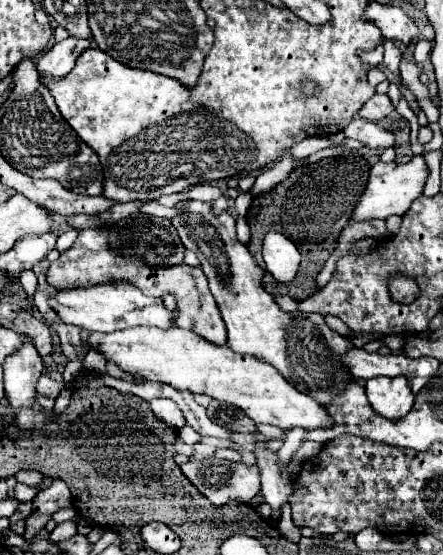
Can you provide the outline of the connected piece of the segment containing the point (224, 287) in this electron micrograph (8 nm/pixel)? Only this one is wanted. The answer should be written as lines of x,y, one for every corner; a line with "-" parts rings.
186,201
184,211
170,219
186,249
194,251
210,281
210,291
218,303
228,329
228,347
234,353
254,355
274,365
288,383
310,395
318,403
330,403
350,381
354,381
340,361
352,343
332,331
322,315
316,313
284,313
262,287
264,269
258,267
248,247
236,237
236,219
230,213
212,213
212,205
204,201

